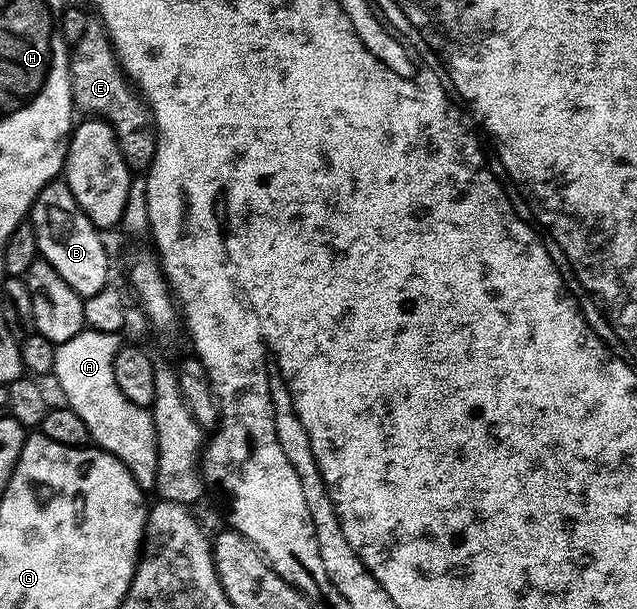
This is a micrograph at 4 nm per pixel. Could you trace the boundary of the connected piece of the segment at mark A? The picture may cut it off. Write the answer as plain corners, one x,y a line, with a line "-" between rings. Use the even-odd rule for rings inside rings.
83,328
76,336
72,336
72,340
57,343
54,348
52,378
53,381
58,381
58,386
62,389
63,396
66,397
63,398
65,405
69,406
72,412
76,412
76,416
80,416
84,424
88,424
88,432
93,445
99,450
106,450
112,456
116,456
116,460
120,460
124,468
128,468
132,480
136,480
138,487
143,492
150,492
153,491
156,480
156,428
149,409
132,404
132,400
128,400
128,396
124,396
124,392
120,392
119,386
116,385
112,364
116,352
124,344
122,337
121,333
109,334

